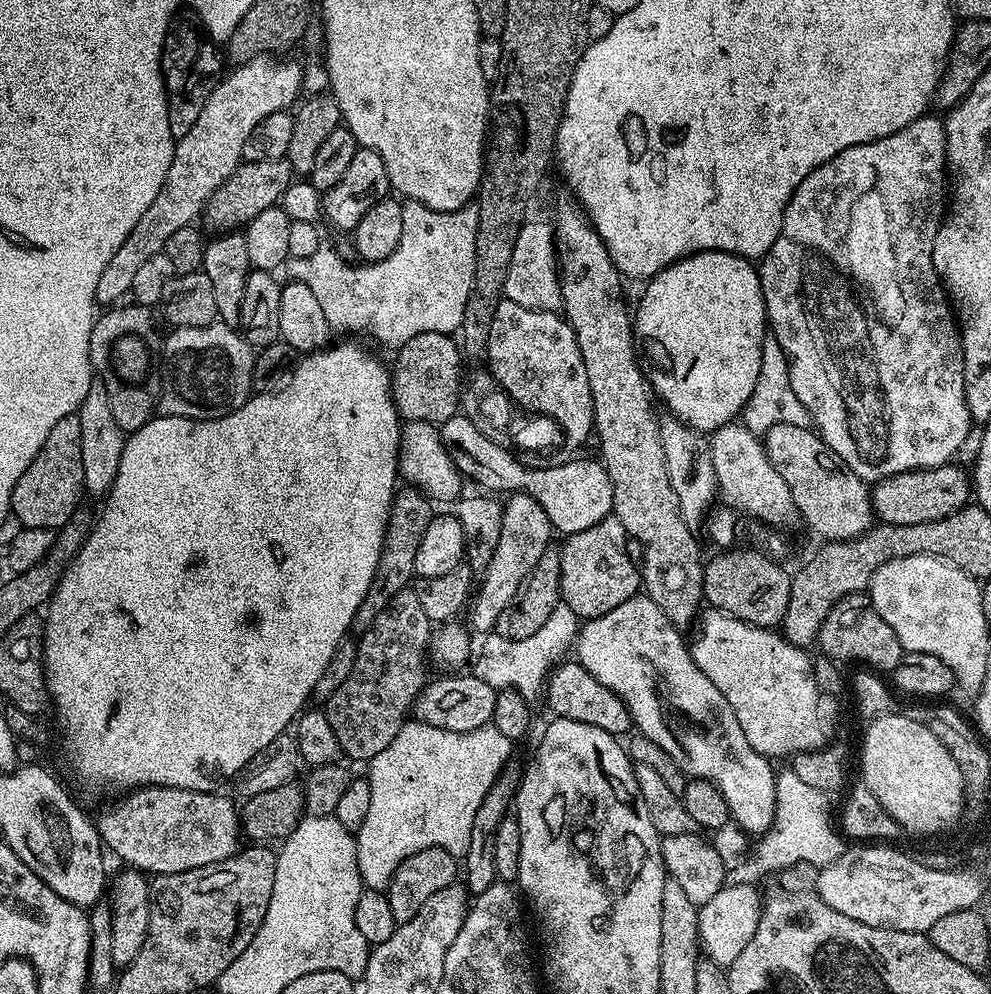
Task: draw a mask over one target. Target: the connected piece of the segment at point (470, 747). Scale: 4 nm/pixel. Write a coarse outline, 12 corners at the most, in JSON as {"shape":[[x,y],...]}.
{"shape":[[415,718],[367,765],[361,885],[462,858],[511,761],[491,726]]}

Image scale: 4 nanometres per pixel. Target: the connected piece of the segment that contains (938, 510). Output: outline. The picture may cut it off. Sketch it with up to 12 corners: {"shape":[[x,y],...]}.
{"shape":[[949,462],[875,481],[877,521],[912,526],[970,500],[970,476]]}

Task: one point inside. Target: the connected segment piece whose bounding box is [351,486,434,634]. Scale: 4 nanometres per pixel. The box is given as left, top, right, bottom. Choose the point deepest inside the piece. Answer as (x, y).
(412, 511)

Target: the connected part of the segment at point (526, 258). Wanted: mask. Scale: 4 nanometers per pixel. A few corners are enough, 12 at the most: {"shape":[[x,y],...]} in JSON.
{"shape":[[529,219],[514,242],[504,299],[561,307],[551,223]]}

